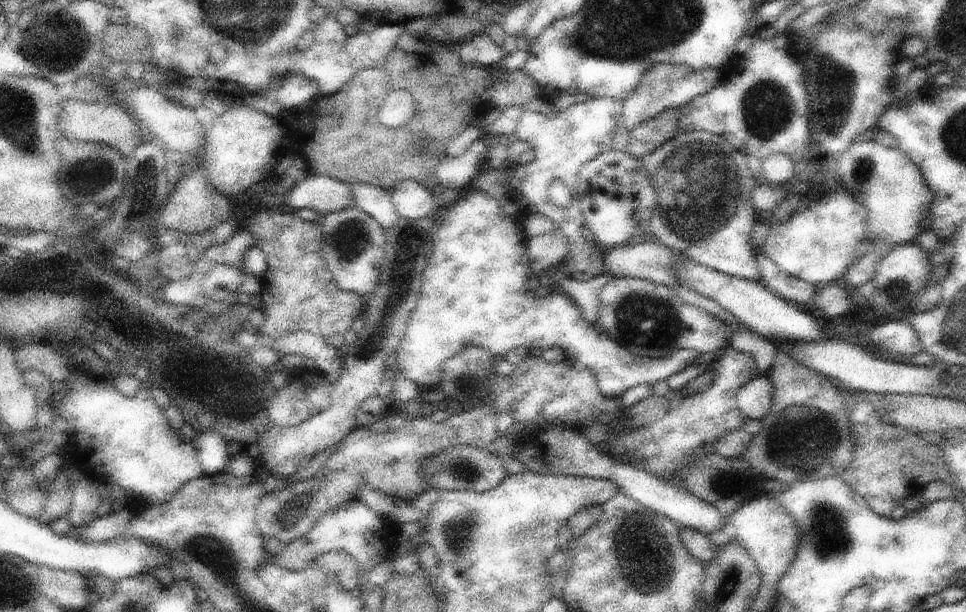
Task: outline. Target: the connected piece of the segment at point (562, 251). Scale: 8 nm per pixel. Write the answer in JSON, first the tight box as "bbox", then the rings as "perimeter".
{"bbox":[527,229,570,271],"perimeter":[[[560,229],[529,239],[527,249],[530,266],[535,271],[554,269],[562,264],[570,248],[570,241]]]}

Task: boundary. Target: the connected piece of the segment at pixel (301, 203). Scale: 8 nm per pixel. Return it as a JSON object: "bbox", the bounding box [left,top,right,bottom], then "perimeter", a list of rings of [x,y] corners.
{"bbox":[286,174,355,215],"perimeter":[[[310,174],[292,188],[287,204],[286,209],[289,210],[311,208],[318,214],[327,215],[354,207],[355,200],[350,183],[326,175]]]}

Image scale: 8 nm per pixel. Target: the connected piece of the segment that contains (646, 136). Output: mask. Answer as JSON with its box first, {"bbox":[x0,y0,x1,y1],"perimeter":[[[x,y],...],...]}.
{"bbox":[627,109,683,158],"perimeter":[[[668,109],[631,130],[627,151],[636,158],[652,154],[678,131],[683,110]]]}

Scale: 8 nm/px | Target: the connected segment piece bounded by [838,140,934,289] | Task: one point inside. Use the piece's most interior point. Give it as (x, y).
(898, 198)

